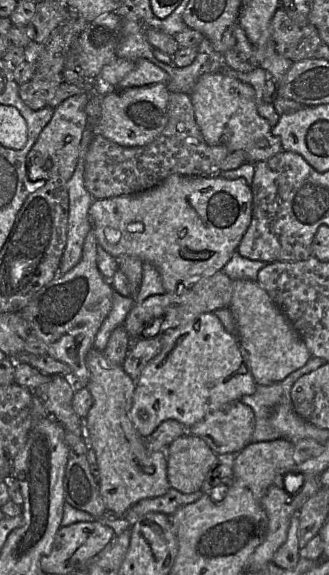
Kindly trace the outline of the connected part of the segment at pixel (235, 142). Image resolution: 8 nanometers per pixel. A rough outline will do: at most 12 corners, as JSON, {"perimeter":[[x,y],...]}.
{"perimeter":[[204,73],[190,96],[208,145],[250,163],[283,150],[251,85]]}

